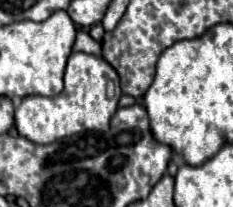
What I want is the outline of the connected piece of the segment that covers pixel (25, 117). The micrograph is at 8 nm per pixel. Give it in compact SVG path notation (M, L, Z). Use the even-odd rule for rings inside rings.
M72 53L66 65L64 91L56 97L24 97L22 103L16 107L16 129L22 137L38 145L48 145L78 133L78 123L86 131L106 131L110 117L118 109L120 95L122 91L118 73L102 57L88 53Z

